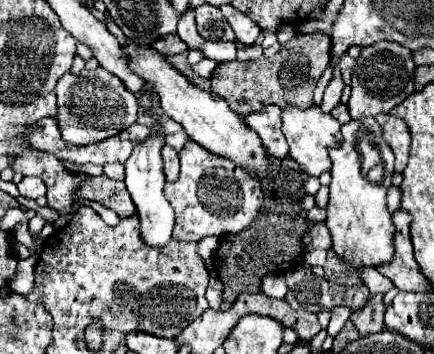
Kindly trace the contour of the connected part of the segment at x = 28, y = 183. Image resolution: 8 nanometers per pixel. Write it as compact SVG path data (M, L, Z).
M24 177L18 183L18 191L26 199L38 199L38 197L46 195L46 187L44 187L42 179L38 179L38 177Z

